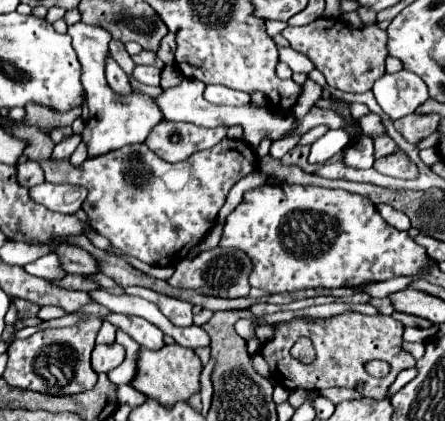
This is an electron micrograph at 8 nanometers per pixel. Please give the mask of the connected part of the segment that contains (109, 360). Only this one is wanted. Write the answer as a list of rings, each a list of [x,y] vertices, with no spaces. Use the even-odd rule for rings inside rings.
[[[119,343],[113,345],[95,345],[91,353],[91,363],[95,373],[107,373],[113,367],[121,365],[125,359],[125,349]]]

